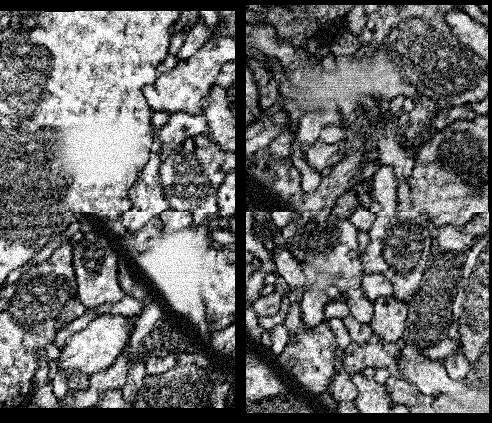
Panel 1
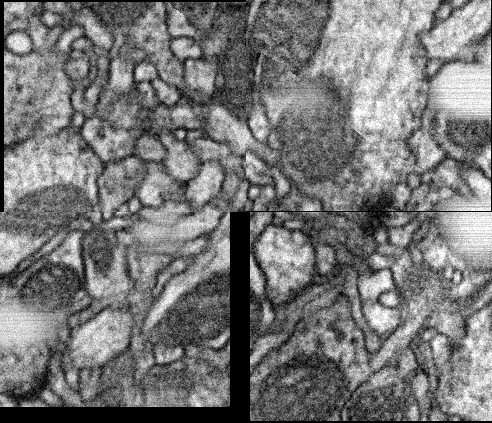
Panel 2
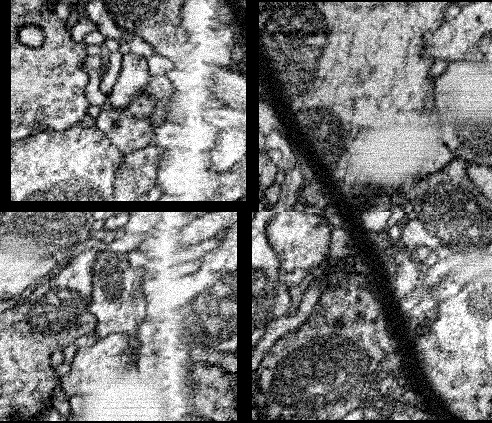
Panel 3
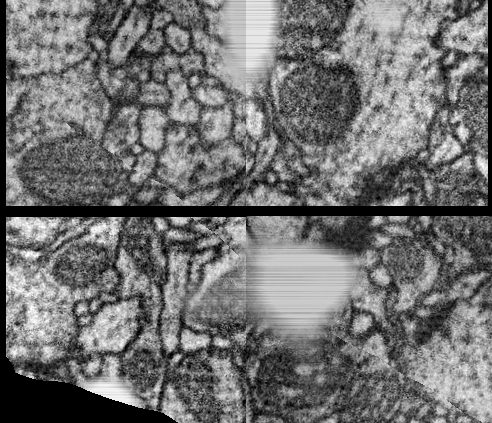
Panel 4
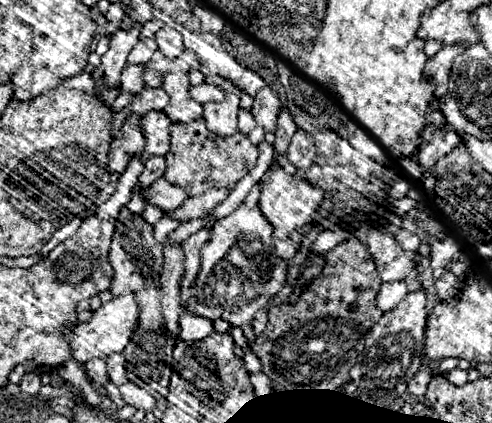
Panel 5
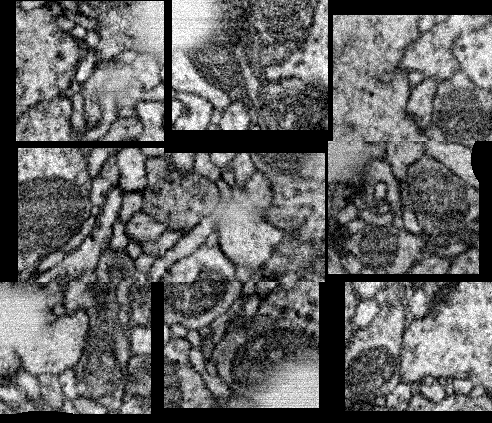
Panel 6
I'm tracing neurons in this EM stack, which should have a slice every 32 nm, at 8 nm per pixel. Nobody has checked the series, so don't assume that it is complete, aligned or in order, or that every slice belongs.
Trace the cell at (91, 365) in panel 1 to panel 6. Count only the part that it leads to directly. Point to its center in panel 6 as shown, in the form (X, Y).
(59, 346)

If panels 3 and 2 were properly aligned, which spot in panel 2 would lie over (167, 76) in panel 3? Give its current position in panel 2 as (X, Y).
(151, 84)

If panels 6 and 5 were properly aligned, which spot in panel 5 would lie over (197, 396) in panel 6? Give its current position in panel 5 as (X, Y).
(238, 391)

